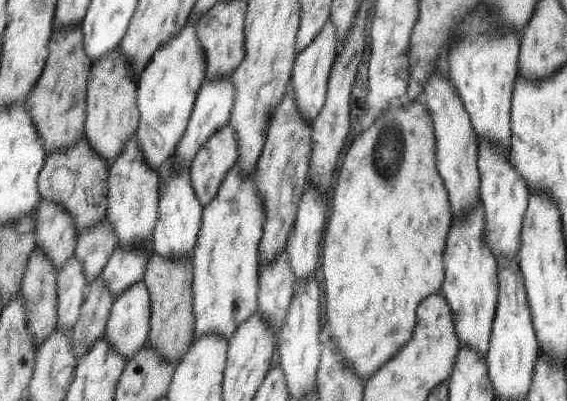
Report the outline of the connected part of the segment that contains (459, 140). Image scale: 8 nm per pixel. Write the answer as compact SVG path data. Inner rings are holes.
M434 75L434 81L430 81L430 89L426 89L425 100L426 109L434 119L434 133L438 147L438 173L446 177L446 189L450 189L450 205L454 205L454 217L462 217L464 213L474 209L480 193L479 138L474 133L469 114L462 107L462 99L458 99L454 85L446 77Z

